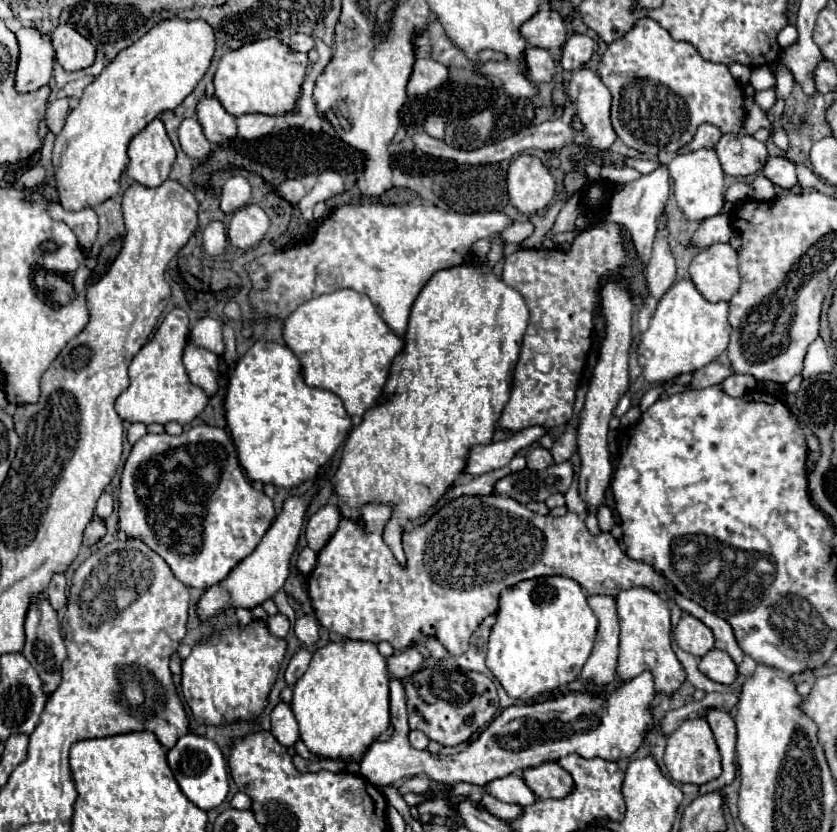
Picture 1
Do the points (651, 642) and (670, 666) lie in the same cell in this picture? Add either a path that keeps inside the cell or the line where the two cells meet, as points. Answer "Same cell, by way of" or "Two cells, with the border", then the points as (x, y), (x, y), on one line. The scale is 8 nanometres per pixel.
Same cell, by way of (660, 653)

